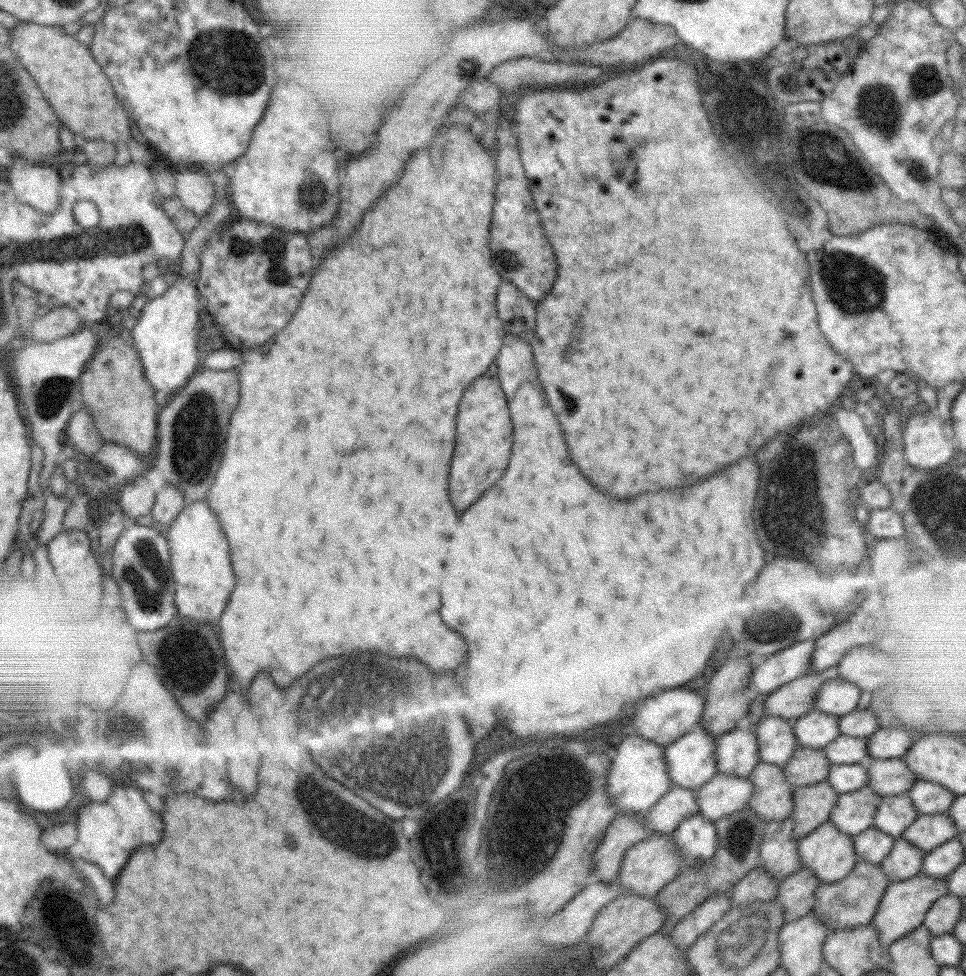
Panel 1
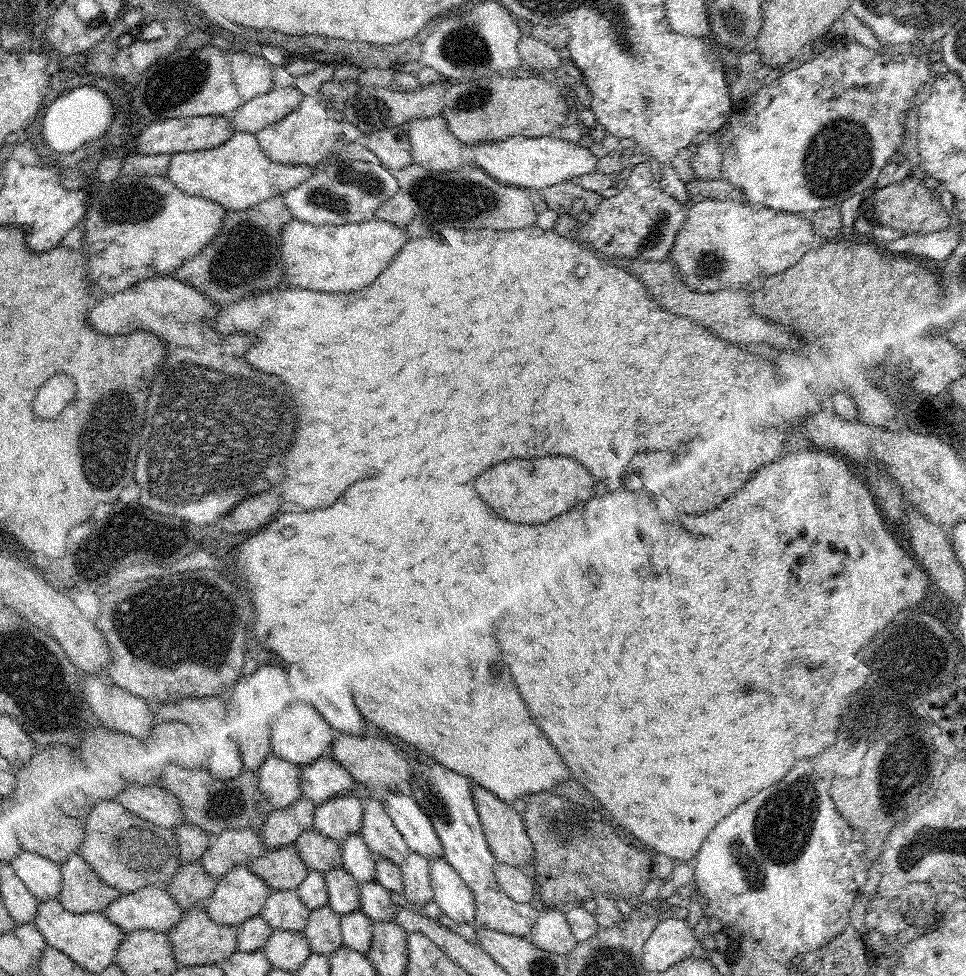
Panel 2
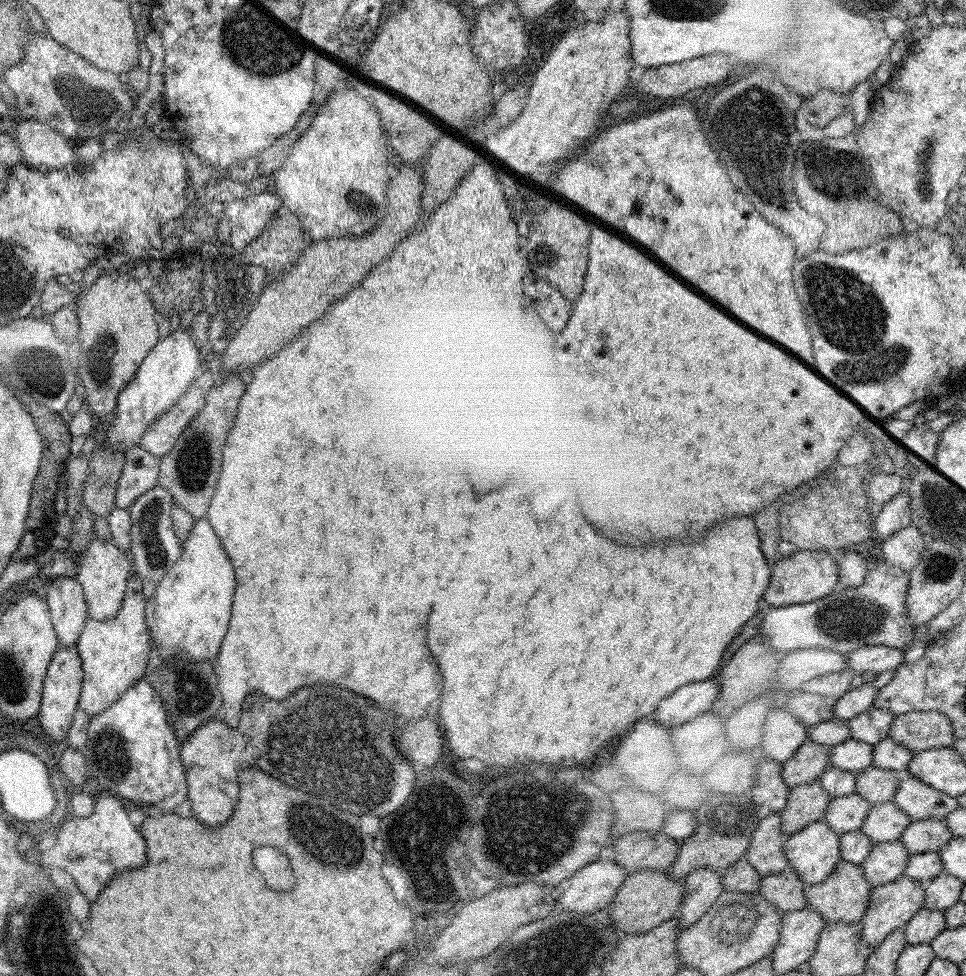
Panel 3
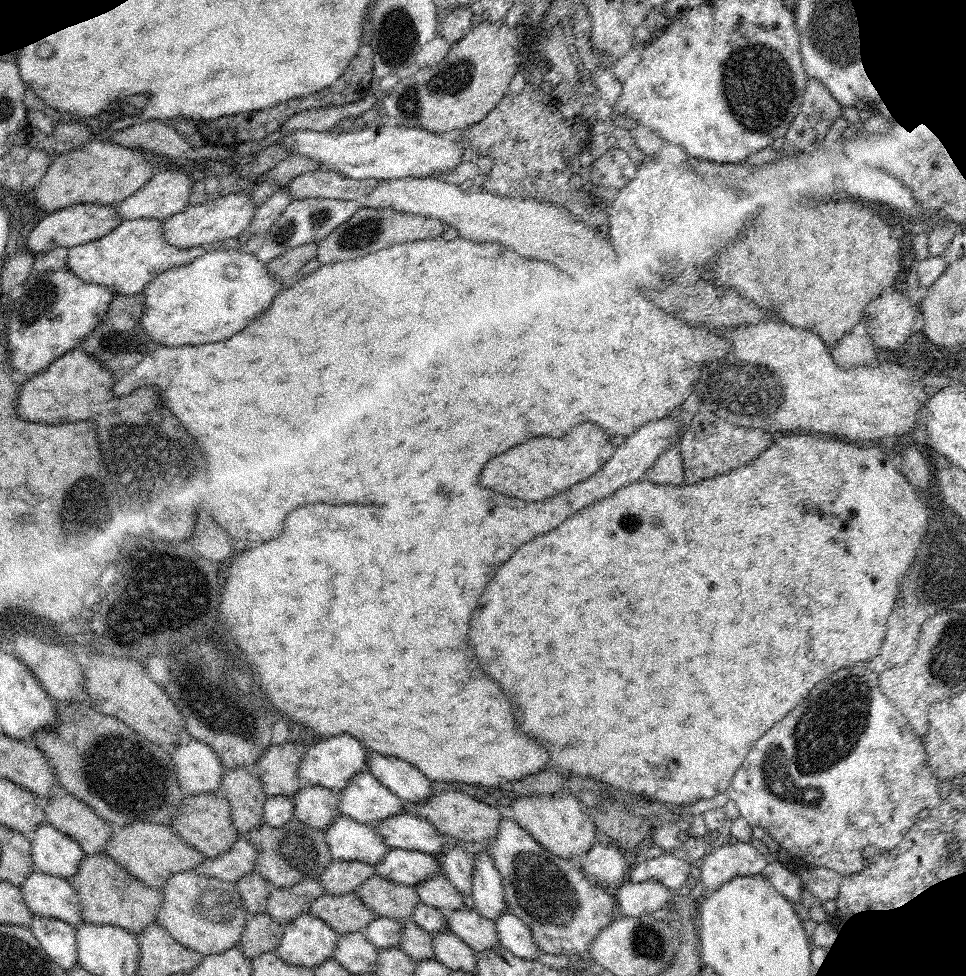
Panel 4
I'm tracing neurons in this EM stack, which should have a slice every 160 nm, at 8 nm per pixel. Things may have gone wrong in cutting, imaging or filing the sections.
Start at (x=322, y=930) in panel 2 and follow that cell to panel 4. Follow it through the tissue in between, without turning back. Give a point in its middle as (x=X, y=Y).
(x=394, y=968)

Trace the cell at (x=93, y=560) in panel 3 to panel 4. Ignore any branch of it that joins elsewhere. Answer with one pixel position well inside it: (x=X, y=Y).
(x=221, y=220)

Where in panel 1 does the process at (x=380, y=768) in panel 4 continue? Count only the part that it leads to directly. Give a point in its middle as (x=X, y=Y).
(x=663, y=719)

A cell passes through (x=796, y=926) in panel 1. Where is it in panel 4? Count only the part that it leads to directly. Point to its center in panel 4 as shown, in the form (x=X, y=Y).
(x=228, y=972)

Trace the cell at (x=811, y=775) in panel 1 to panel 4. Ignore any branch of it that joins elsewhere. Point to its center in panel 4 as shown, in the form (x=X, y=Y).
(x=394, y=902)

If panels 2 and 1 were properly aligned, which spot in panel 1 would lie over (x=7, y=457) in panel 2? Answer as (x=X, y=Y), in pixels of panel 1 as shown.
(x=347, y=936)

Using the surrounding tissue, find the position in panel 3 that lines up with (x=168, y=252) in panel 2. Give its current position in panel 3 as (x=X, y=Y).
(x=168, y=719)

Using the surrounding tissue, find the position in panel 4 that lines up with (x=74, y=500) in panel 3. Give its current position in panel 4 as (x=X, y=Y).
(x=291, y=141)

